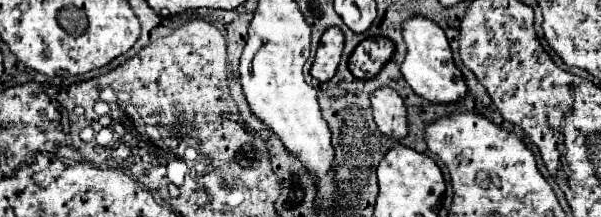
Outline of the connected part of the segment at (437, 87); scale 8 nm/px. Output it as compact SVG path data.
M413 17L403 23L403 37L407 43L407 57L401 65L401 73L405 81L411 85L419 97L431 101L431 103L459 103L467 97L469 87L465 83L463 73L455 67L449 41L443 33L443 29L425 17Z

